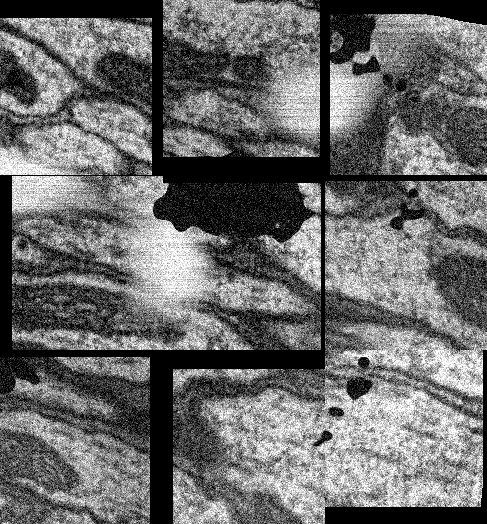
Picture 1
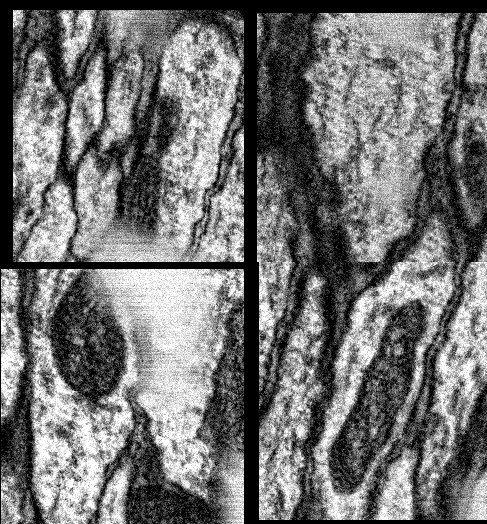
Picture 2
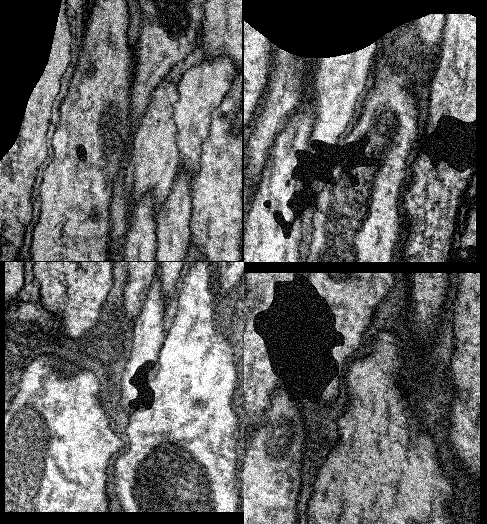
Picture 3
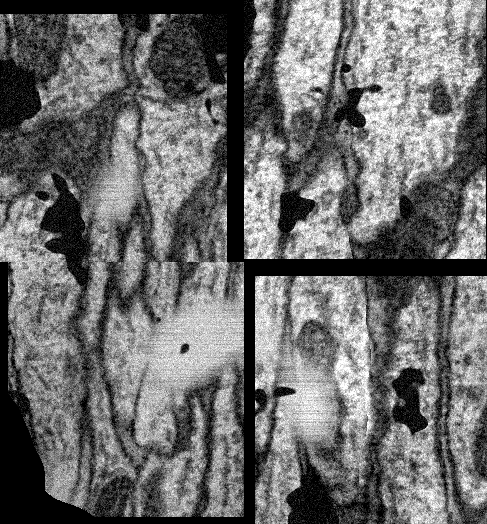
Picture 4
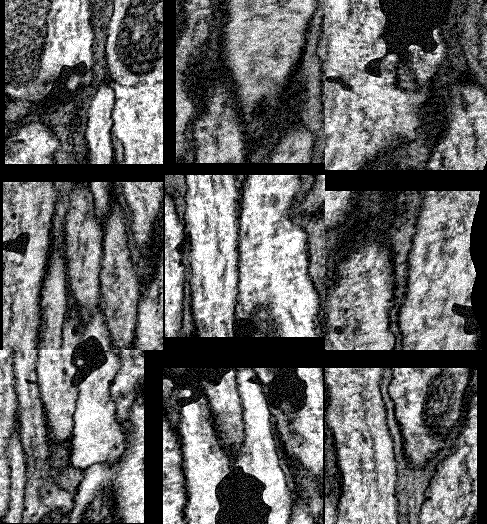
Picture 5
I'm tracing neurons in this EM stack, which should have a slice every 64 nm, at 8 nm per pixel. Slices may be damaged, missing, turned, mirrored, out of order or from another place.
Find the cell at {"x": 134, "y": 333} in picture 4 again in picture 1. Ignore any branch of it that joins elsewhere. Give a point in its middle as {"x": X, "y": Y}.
{"x": 131, "y": 132}

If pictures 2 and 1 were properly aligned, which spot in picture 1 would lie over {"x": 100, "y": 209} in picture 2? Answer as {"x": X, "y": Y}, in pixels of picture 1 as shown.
{"x": 126, "y": 121}

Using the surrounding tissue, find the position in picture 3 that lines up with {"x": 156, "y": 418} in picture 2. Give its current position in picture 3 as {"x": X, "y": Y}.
{"x": 103, "y": 430}

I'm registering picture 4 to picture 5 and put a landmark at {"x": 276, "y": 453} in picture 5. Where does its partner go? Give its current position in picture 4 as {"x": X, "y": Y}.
{"x": 298, "y": 453}

